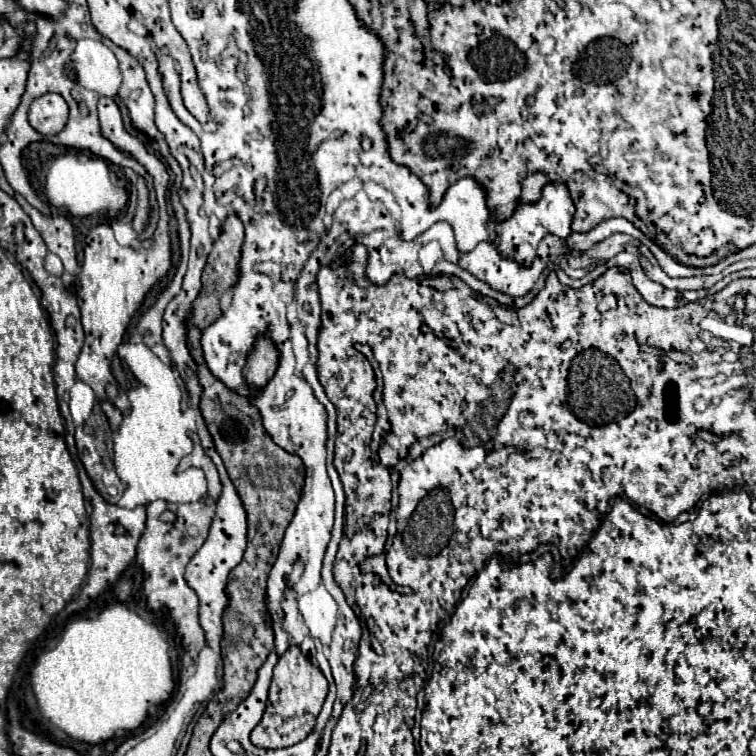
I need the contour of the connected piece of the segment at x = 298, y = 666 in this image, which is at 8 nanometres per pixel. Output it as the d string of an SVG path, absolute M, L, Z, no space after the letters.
M295 646L289 648L279 658L273 670L267 710L261 722L251 732L252 743L259 748L287 748L301 742L313 730L315 718L325 702L325 696L327 696L327 680L319 672L319 668L313 666L309 658L301 654L299 648Z

